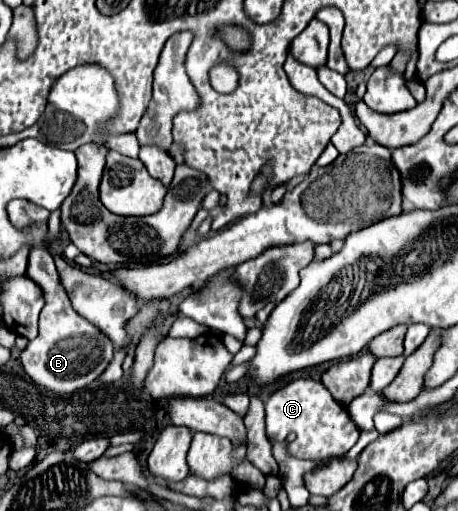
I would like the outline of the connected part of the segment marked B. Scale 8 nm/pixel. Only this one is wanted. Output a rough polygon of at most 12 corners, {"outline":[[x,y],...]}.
{"outline":[[46,249],[26,275],[42,287],[40,335],[20,353],[34,383],[74,393],[114,345],[74,311]]}

